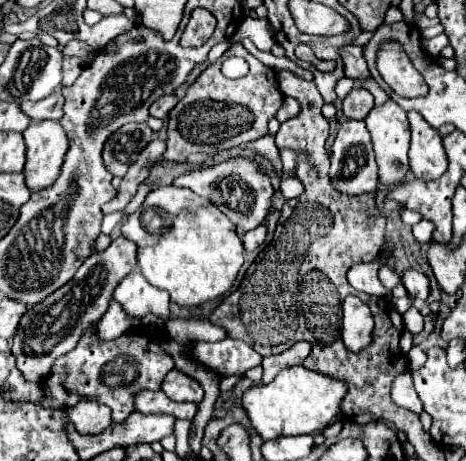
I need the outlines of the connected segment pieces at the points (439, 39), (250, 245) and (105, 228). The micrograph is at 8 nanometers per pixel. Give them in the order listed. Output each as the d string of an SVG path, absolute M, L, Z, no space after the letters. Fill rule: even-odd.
M444 33L430 39L421 40L424 53L434 59L439 57L442 49L447 45L449 45L448 37Z
M264 225L256 227L254 231L248 231L248 233L244 235L244 249L246 249L246 251L254 251L254 249L264 241L264 237L266 237L266 227L264 227Z
M118 211L118 213L110 213L110 215L104 215L104 221L102 221L102 233L108 235L120 221L124 219L124 215Z

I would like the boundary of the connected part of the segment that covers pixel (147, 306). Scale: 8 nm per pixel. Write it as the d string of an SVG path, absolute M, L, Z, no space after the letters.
M132 271L126 275L116 291L114 299L122 305L128 317L136 319L146 313L156 313L156 315L168 315L170 309L170 295L158 287L152 287L140 271Z

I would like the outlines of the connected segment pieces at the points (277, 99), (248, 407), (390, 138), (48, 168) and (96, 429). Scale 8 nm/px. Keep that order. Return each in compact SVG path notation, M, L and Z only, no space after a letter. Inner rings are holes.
M240 43L230 47L230 55L240 55L248 61L248 75L240 81L224 77L220 73L222 61L206 67L168 115L168 147L164 151L164 159L182 163L192 153L218 153L266 135L266 125L276 115L284 99L278 91L276 71L262 65L252 55L246 55Z
M298 365L282 369L268 385L256 385L244 391L242 407L252 423L252 429L262 437L262 441L288 435L312 435L326 429L328 423L338 415L344 391L346 385L342 381Z
M388 99L384 105L374 107L368 115L366 115L366 127L372 135L372 143L374 143L374 151L376 151L376 159L378 159L378 175L380 181L386 187L394 187L398 185L404 175L408 173L408 143L410 143L410 129L408 129L408 119L406 119L406 111L394 103L392 99Z
M58 121L32 123L24 131L26 165L24 175L32 191L46 189L58 177L64 153L68 149L66 133Z
M80 401L68 409L70 421L74 423L76 431L82 435L102 433L112 423L110 413L112 413L110 407L98 401Z

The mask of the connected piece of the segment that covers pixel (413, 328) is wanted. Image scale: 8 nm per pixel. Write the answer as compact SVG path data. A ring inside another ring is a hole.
M412 305L404 315L404 325L406 325L406 329L410 331L410 333L420 333L422 331L422 315L420 315L420 311Z

